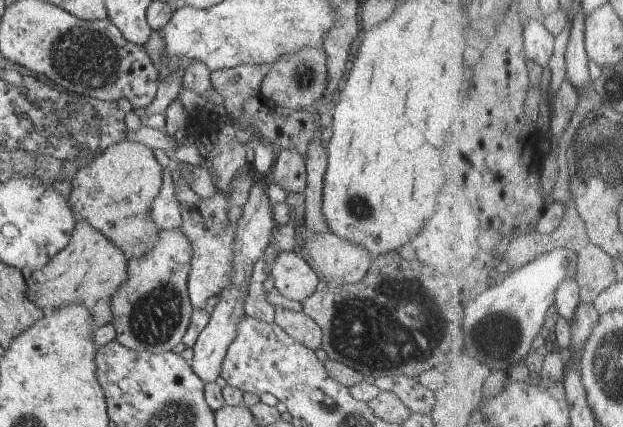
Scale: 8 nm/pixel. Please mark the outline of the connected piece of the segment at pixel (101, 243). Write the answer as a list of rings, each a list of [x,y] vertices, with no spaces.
[[[78,220],[68,246],[48,262],[42,270],[36,270],[28,278],[26,297],[36,306],[43,308],[61,308],[68,304],[86,306],[95,318],[95,328],[113,321],[111,310],[112,296],[124,286],[128,276],[129,260],[104,233],[92,228],[88,222]]]

